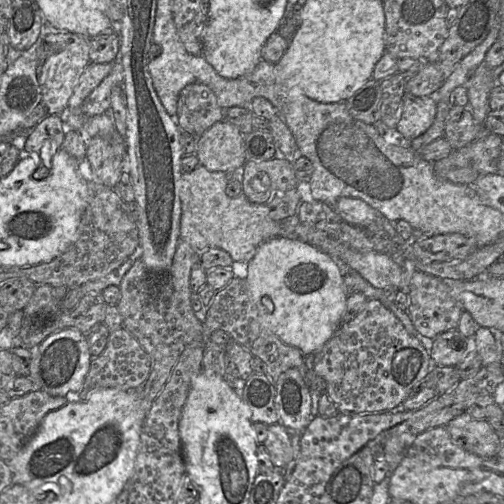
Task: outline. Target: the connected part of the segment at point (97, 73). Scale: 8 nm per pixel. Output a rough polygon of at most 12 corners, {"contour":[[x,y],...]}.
{"contour":[[90,63],[68,102],[84,114],[85,98],[109,75],[112,63]]}

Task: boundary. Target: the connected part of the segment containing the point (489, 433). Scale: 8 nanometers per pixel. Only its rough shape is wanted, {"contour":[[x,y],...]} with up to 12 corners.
{"contour":[[467,411],[445,425],[451,440],[496,457],[500,436]]}

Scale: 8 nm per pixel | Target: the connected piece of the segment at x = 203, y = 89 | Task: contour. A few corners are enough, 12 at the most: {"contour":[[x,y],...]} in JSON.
{"contour":[[191,83],[179,93],[175,121],[199,137],[223,119],[215,93]]}

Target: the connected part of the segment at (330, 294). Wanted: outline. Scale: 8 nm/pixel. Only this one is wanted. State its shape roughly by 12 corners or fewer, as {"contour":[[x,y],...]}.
{"contour":[[296,237],[245,264],[262,324],[314,355],[342,323],[343,272]]}

